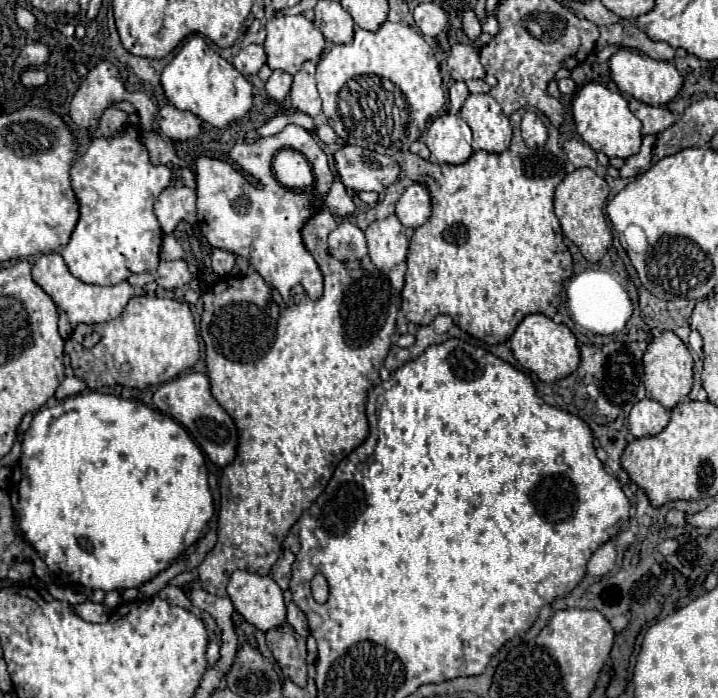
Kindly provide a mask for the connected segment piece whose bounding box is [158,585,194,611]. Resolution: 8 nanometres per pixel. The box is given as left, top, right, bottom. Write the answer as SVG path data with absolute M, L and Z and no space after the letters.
M168 585L168 587L164 587L164 589L158 593L158 597L162 597L164 601L168 601L168 603L172 603L172 605L178 605L178 607L184 607L184 609L188 609L188 611L194 611L190 599L184 595L184 591L182 591L180 587Z

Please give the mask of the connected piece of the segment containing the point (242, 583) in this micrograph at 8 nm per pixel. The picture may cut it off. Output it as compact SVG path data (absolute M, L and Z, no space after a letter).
M234 571L228 583L228 595L236 611L260 631L268 631L286 623L282 589L272 577Z

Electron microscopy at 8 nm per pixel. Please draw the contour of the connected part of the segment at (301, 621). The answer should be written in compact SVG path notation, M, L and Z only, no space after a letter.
M290 601L288 603L288 623L296 629L298 635L302 637L308 637L310 635L310 629L308 629L308 621L306 621L306 615Z

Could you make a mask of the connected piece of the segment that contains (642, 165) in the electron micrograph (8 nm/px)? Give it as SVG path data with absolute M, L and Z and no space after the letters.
M648 135L642 141L642 147L636 155L630 155L624 165L620 167L620 177L636 177L640 173L646 173L650 169L650 157L652 157L652 147L654 147L656 137Z

